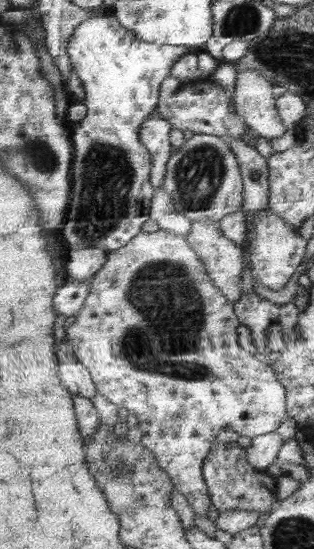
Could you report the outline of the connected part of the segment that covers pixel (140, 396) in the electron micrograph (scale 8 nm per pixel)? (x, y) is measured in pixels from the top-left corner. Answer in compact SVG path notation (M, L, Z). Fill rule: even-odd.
M158 230L156 232L142 232L135 236L125 247L118 250L108 251L108 262L100 268L90 281L90 295L82 306L81 311L75 316L75 322L66 330L68 343L72 345L78 355L78 361L86 365L92 373L98 393L106 400L112 402L117 408L124 407L138 418L139 427L142 431L142 443L157 456L161 467L174 481L175 489L183 493L189 505L194 510L195 517L207 518L208 508L213 505L212 496L209 493L209 485L206 484L204 466L213 450L214 443L218 442L218 435L226 428L234 429L242 436L256 438L263 434L270 434L280 428L280 424L289 417L287 408L287 390L285 385L278 380L277 373L269 361L260 361L254 357L254 353L247 352L238 342L238 326L241 320L235 312L235 305L222 293L222 288L214 284L205 262L198 256L193 245L187 237L178 236L177 233Z

